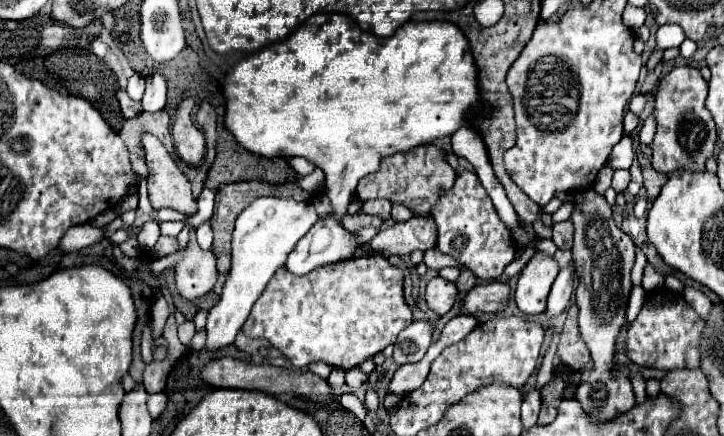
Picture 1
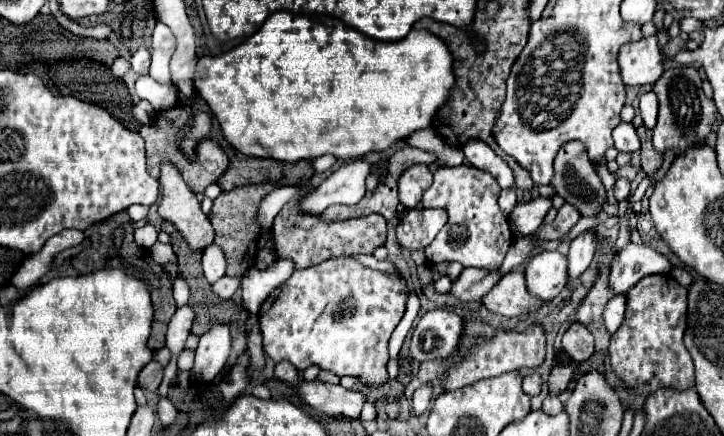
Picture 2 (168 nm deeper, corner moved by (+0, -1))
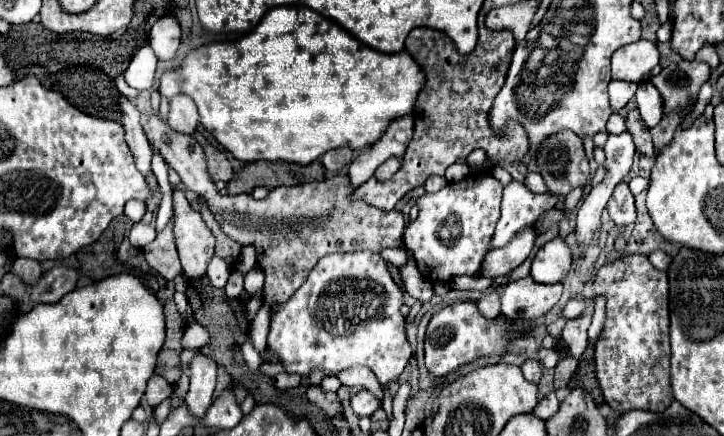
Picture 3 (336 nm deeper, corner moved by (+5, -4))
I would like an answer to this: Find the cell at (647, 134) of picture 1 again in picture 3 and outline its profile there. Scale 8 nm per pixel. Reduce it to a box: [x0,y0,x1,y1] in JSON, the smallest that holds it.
[635,82,663,128]

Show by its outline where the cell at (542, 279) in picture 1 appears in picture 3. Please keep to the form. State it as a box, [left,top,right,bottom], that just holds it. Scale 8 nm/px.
[531,238,571,284]

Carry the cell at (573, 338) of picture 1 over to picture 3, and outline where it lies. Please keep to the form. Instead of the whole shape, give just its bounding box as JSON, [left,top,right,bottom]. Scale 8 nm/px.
[561,314,591,358]

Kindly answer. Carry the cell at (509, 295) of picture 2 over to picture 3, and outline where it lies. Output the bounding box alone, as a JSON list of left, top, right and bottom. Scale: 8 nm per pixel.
[493,278,561,320]

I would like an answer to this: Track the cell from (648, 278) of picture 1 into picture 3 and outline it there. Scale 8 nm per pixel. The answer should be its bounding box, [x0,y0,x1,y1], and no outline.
[607,182,635,226]

